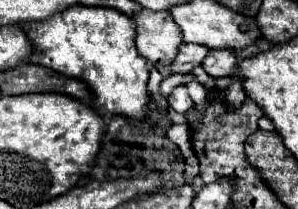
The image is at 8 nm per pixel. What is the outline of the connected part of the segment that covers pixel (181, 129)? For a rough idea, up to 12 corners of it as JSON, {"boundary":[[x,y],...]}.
{"boundary":[[185,124],[169,130],[183,156],[189,156],[189,130]]}

